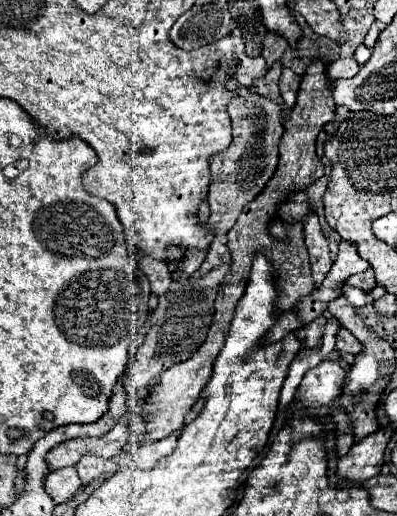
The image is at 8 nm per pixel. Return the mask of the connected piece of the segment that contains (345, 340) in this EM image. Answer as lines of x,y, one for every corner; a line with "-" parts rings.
339,328
339,334
337,334
337,350
343,350
343,352
349,352
353,356
361,354
363,352
363,344
347,330
347,328

